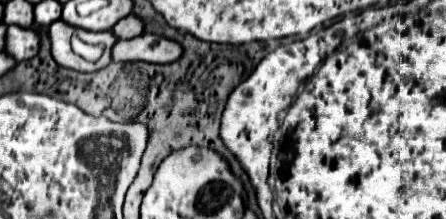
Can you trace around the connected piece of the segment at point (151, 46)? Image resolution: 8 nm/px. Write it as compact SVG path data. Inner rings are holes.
M142 34L130 40L118 40L112 50L112 60L120 62L152 62L170 64L182 56L182 46L160 34Z

